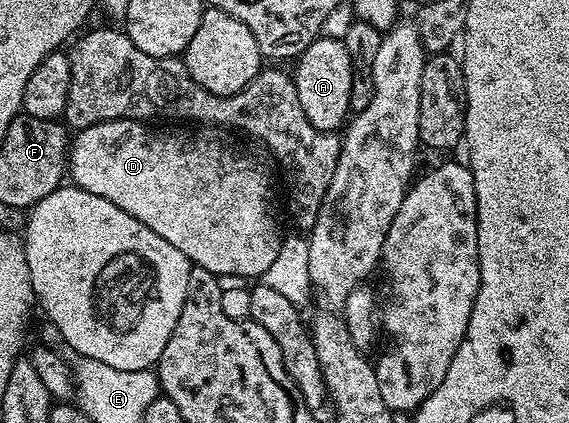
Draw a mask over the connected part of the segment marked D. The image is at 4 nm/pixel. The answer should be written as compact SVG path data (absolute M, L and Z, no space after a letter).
M113 119L112 121L102 121L93 127L85 127L74 134L73 140L69 145L69 177L80 189L89 191L93 195L101 195L101 199L109 199L121 211L133 215L149 231L157 231L161 239L169 239L181 255L185 255L191 261L192 265L200 265L216 275L222 275L224 278L235 277L231 279L243 279L239 277L255 277L251 279L262 278L265 271L273 264L273 259L277 259L277 251L281 247L283 237L279 233L279 221L271 217L275 213L275 181L271 178L272 166L269 164L266 156L258 157L251 149L242 149L235 141L230 141L218 128L215 127L187 127L183 137L158 137L155 133L150 133L148 126L141 121L133 119Z

